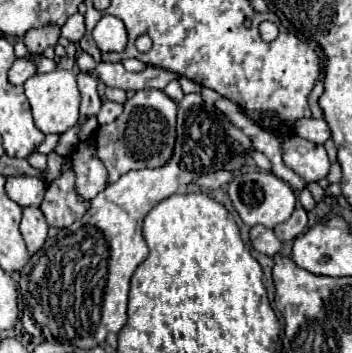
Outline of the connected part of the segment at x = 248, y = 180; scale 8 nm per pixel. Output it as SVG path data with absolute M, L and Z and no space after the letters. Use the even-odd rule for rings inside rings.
M270 171L238 173L228 183L228 197L230 197L234 209L238 211L240 219L250 227L264 225L268 229L274 229L276 225L284 223L294 213L294 207L296 207L296 197L294 197L290 185L284 183L282 179L278 179L276 175L272 175Z

